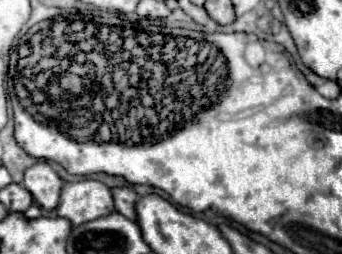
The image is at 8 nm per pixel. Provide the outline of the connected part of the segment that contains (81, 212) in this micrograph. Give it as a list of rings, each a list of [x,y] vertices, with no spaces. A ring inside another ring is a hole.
[[[84,178],[78,182],[66,182],[60,190],[60,202],[52,210],[56,216],[68,218],[72,226],[102,218],[114,212],[112,192],[100,180]]]

